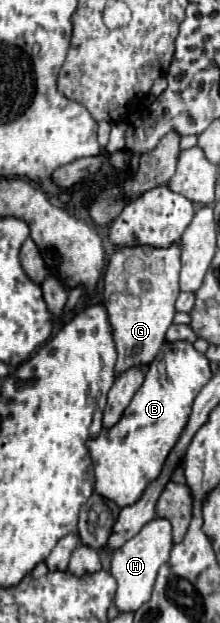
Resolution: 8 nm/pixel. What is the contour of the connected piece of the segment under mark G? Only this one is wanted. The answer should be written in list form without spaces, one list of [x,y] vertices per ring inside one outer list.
[[[172,243],[170,247],[122,245],[114,247],[108,257],[104,273],[104,305],[114,327],[114,343],[118,351],[116,373],[124,373],[124,369],[132,365],[148,365],[160,351],[176,313],[174,303],[180,293],[180,257],[180,243]]]

